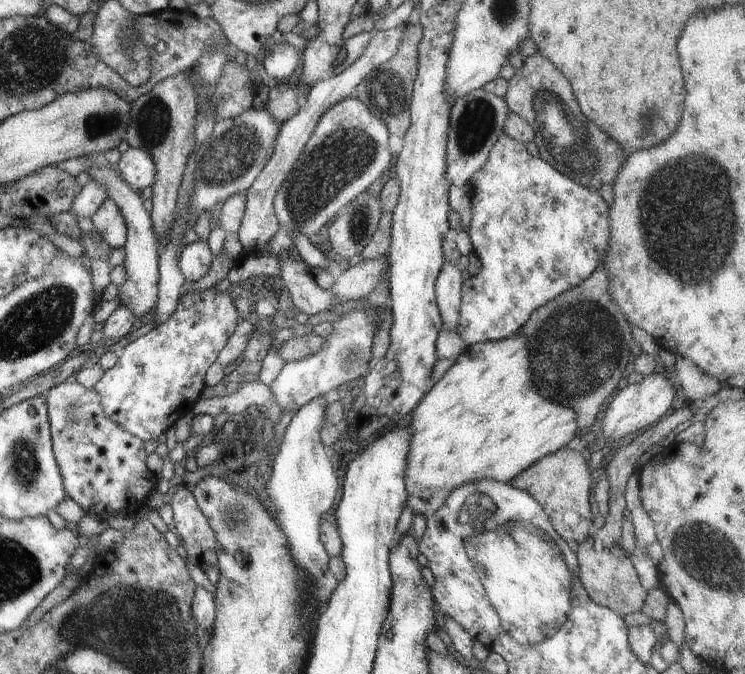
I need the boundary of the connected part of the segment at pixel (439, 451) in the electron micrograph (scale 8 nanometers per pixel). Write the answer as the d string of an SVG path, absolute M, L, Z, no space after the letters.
M516 334L498 341L469 345L456 357L452 368L431 386L430 392L414 407L411 424L410 454L406 468L406 506L415 515L432 515L448 498L454 488L474 480L490 478L508 483L543 456L566 447L576 435L574 408L548 400L534 386L533 366L528 360L528 340Z

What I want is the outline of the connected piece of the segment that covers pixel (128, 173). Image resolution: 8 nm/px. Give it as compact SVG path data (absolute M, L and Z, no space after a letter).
M129 147L121 153L116 167L134 189L143 190L147 186L154 186L156 162L144 148Z

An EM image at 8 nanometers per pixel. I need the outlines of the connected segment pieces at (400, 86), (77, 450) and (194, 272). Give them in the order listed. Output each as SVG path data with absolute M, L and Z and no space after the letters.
M408 23L405 27L398 52L388 62L374 68L374 71L367 74L355 88L357 97L370 108L370 112L378 115L378 118L388 126L388 132L400 138L403 138L411 124L412 88L418 74L418 44L423 33L420 23Z
M64 381L64 382L61 382L60 384L57 384L56 386L53 386L46 393L46 400L47 400L47 406L48 406L48 412L49 412L50 432L52 435L54 456L56 457L56 462L58 462L58 468L60 468L60 474L62 474L62 480L64 480L64 490L66 490L66 496L72 498L72 500L74 500L78 504L80 504L80 506L82 507L82 509L88 516L94 515L94 516L103 517L106 515L107 517L113 517L114 515L117 514L117 512L126 510L126 508L128 508L128 506L138 506L138 508L143 508L143 507L140 507L140 504L142 504L142 502L150 499L151 493L154 492L154 490L155 490L154 488L156 488L156 486L158 485L158 482L159 482L159 478L152 471L150 471L150 469L148 468L148 466L146 464L147 454L146 454L146 451L144 450L144 442L142 442L142 440L140 440L138 438L138 436L132 436L132 434L130 434L130 432L126 432L126 431L122 430L122 428L120 428L118 426L118 424L116 424L115 422L112 422L112 420L110 420L110 418L108 418L108 416L106 416L106 412L104 412L104 408L102 406L102 402L100 402L98 392L94 391L93 389L86 388L78 382Z
M202 240L186 245L180 255L180 268L186 280L201 279L211 267L213 254L208 244Z

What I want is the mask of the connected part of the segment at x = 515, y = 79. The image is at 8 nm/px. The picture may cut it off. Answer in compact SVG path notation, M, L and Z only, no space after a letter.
M540 52L527 57L524 64L515 69L504 99L511 112L522 116L533 126L533 141L542 160L590 190L600 192L603 185L613 186L626 162L622 148L582 114L570 82Z

